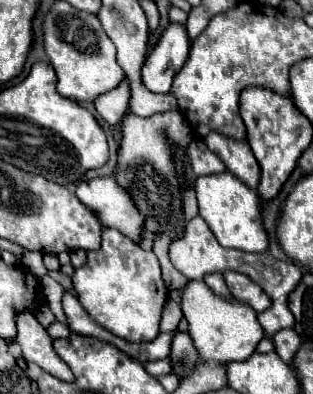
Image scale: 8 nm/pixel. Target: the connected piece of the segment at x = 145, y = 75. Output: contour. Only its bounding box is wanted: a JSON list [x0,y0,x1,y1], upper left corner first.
[140,22,190,94]

